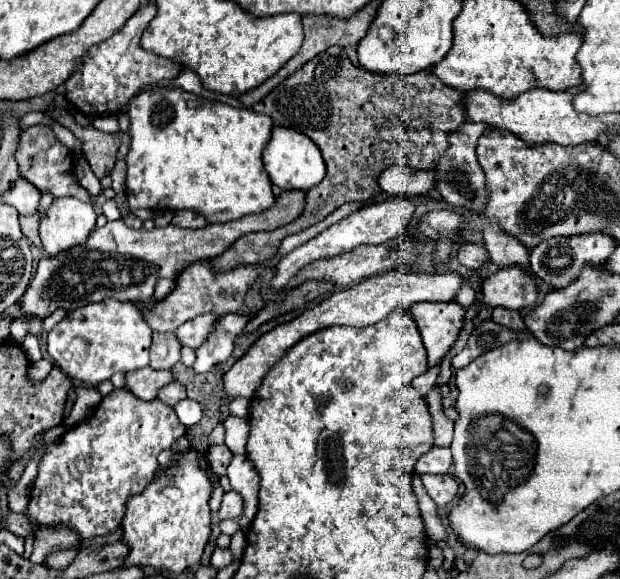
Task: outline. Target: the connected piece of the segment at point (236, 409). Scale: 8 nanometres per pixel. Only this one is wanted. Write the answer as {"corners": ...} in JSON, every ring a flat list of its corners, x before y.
{"corners":[[238,397,230,403,230,415,248,417,248,413,250,413,250,399,248,397]]}

